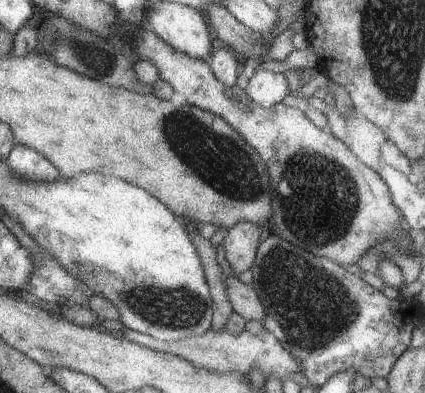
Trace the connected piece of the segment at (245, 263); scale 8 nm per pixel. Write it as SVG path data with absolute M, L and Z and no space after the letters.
M241 221L228 230L221 245L235 275L243 274L255 264L262 230L247 221Z

